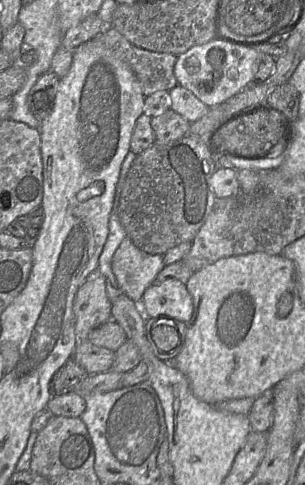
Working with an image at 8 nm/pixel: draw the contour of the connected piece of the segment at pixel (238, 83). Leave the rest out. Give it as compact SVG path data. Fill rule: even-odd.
M217 37L178 55L174 74L178 84L193 92L210 108L223 103L254 81L260 55L254 47Z

